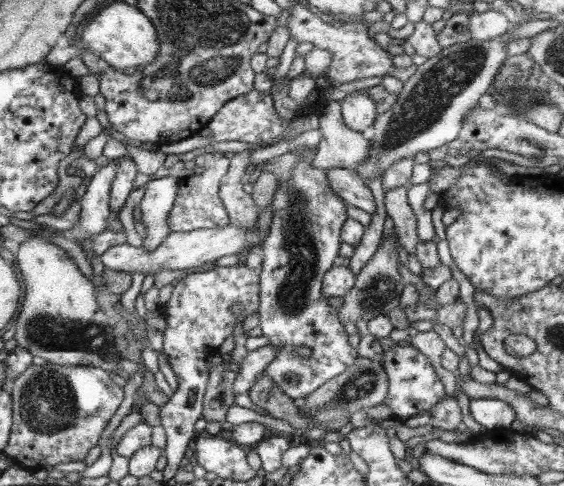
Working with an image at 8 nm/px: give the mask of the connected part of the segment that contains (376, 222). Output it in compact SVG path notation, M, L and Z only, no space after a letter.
M377 174L375 178L369 178L368 186L375 199L375 215L372 215L371 223L364 227L365 233L361 237L359 246L354 250L350 258L349 268L357 276L367 261L375 254L383 237L383 227L387 212L384 204L384 191L381 179L383 176Z

